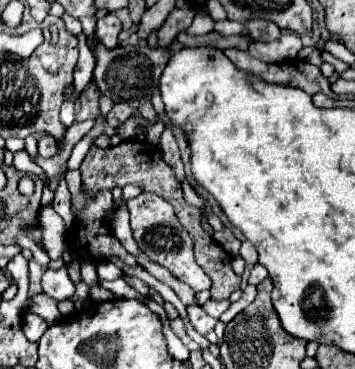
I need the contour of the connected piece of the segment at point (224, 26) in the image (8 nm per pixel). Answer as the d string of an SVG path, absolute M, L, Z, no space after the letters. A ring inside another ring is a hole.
M225 19L223 21L215 21L214 30L222 33L222 35L224 36L250 35L243 24L238 23L237 21L230 21L228 19Z

